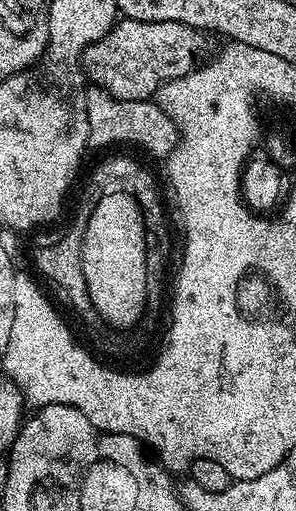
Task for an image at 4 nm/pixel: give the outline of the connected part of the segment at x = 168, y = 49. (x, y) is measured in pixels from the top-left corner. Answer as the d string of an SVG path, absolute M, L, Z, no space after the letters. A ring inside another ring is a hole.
M116 20L115 25L97 43L85 46L81 68L86 80L92 86L104 89L122 101L150 101L165 83L193 72L204 60L203 52L207 49L204 30L194 29L185 23L176 21L132 21Z

